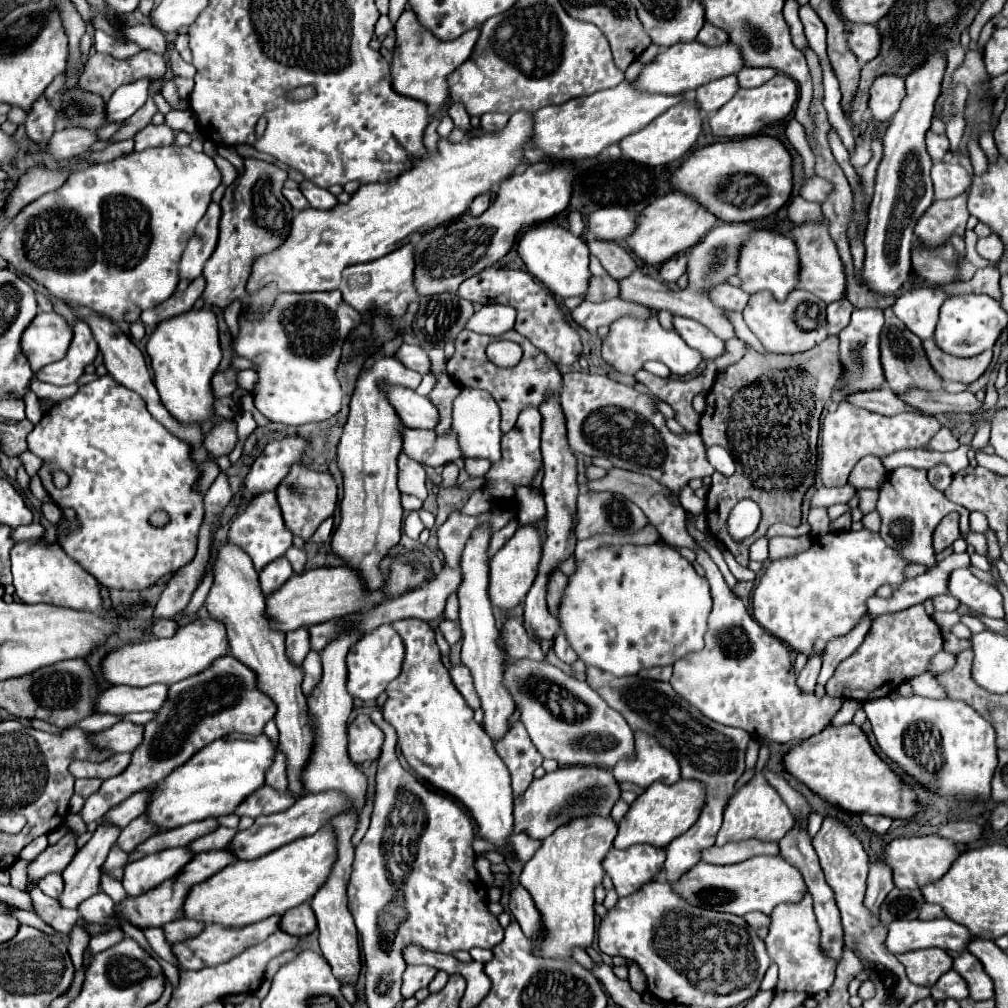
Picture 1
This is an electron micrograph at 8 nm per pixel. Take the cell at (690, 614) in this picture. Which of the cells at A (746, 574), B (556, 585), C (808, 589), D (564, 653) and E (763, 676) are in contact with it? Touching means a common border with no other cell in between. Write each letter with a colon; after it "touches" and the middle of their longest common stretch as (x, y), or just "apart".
A: apart
B: touches (563, 598)
C: apart
D: touches (570, 644)
E: touches (706, 623)

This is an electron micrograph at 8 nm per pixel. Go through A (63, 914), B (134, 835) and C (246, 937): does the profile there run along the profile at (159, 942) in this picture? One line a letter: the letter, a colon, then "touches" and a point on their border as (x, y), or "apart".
A: apart
B: apart
C: touches (175, 956)

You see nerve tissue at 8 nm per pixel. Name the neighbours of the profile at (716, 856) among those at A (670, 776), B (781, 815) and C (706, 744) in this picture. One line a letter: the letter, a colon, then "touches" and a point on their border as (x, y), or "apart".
A: apart
B: touches (739, 841)
C: touches (703, 849)

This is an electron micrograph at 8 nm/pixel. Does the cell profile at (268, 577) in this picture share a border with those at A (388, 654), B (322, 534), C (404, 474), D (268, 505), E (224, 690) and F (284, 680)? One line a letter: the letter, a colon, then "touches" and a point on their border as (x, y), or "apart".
A: apart
B: apart
C: apart
D: touches (270, 562)
E: apart
F: touches (259, 585)

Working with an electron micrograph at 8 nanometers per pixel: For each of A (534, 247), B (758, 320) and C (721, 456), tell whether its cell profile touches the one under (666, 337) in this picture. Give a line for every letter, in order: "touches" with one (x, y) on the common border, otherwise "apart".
A: apart
B: apart
C: apart

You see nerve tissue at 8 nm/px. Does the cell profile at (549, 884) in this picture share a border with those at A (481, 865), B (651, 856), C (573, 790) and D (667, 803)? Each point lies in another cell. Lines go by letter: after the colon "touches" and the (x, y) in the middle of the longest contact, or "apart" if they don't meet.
A: apart
B: touches (602, 860)
C: touches (573, 819)
D: touches (615, 835)

